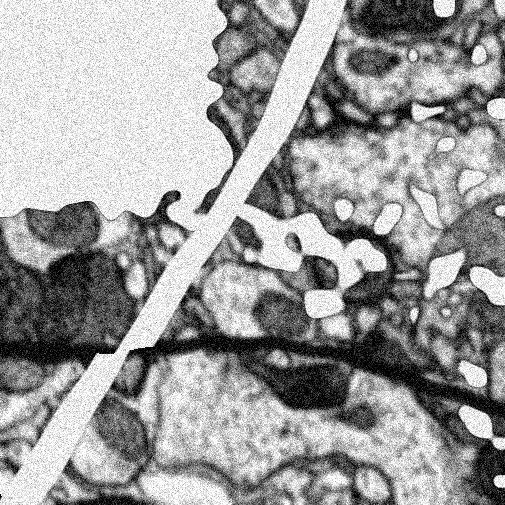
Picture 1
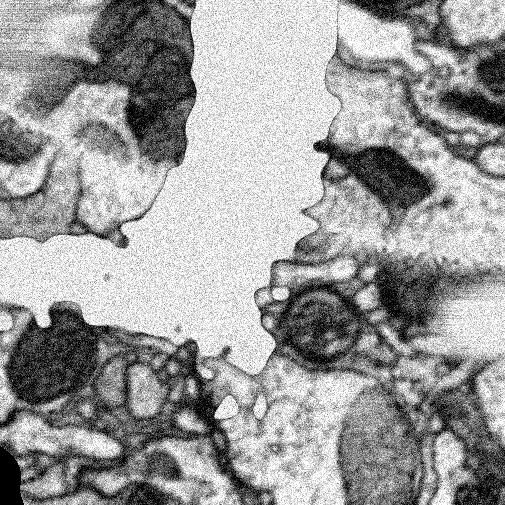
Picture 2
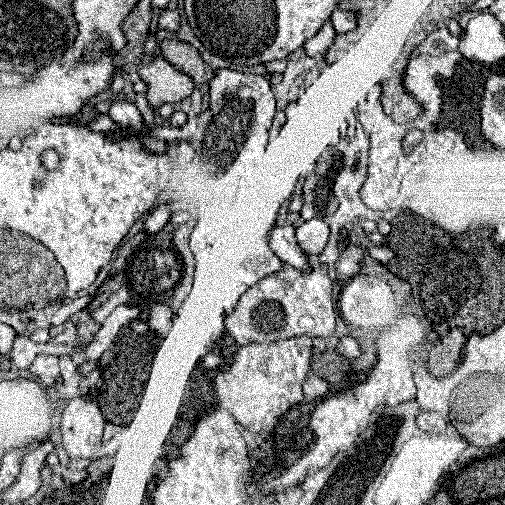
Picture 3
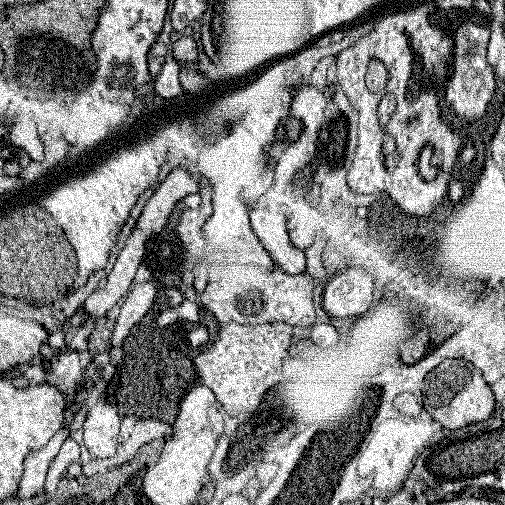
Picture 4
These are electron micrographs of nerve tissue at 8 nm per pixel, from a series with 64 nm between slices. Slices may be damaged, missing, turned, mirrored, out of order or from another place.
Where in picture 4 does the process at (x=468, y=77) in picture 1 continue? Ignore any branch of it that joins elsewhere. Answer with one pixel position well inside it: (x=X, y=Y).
(x=135, y=13)

